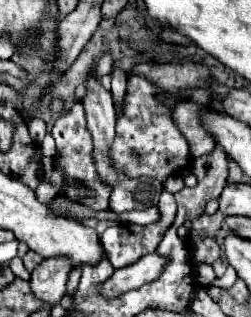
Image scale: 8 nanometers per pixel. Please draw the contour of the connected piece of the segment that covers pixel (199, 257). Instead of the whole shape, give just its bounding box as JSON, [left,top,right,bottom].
[189,214,224,264]

